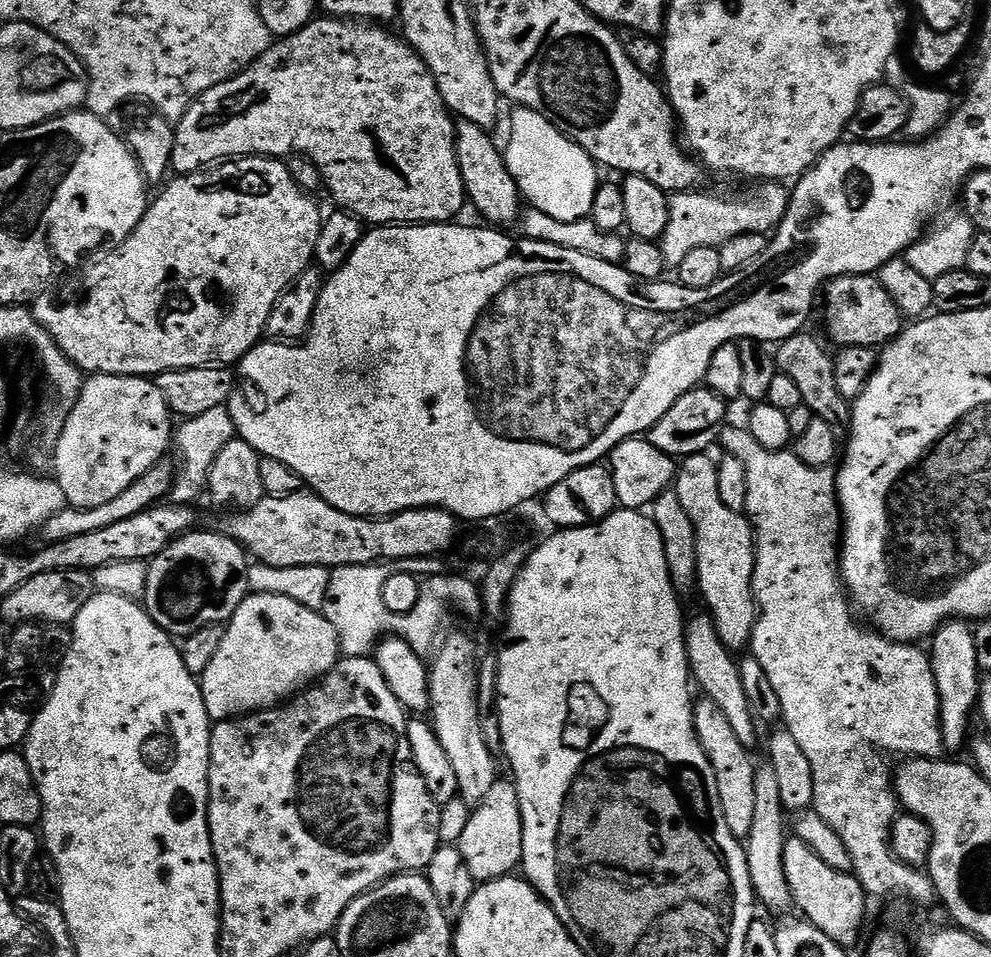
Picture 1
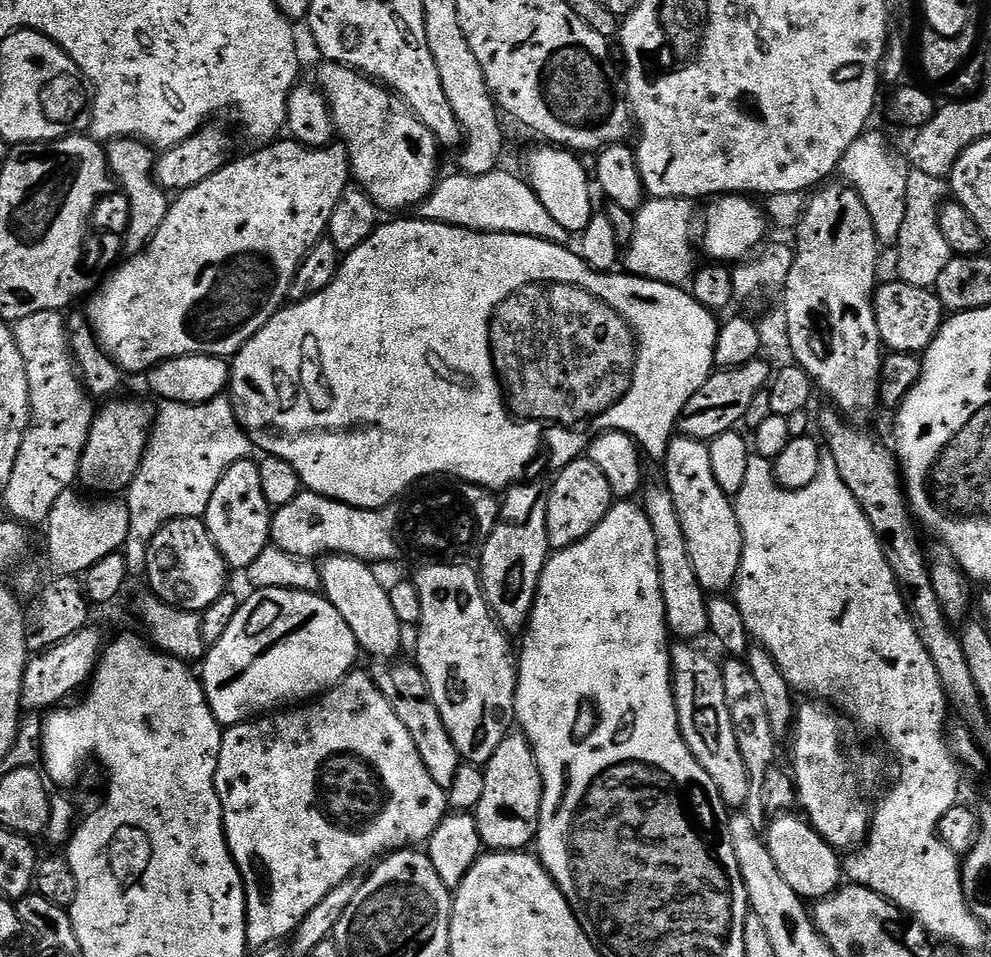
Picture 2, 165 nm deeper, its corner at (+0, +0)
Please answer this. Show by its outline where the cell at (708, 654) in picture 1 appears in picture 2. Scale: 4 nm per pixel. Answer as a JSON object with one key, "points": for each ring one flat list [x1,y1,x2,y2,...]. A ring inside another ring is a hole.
{"points":[[663,483,650,484,643,489,642,507,646,518,650,518,650,530,654,530,654,542,658,550,660,589,662,602,666,606,668,630,677,641,696,642,699,641,699,636,709,635,709,599,706,597,704,587,698,582,698,574,694,574,694,566,690,562,690,554,686,546,686,534,682,534,682,522,678,518,678,510,674,506,674,498,670,490]]}

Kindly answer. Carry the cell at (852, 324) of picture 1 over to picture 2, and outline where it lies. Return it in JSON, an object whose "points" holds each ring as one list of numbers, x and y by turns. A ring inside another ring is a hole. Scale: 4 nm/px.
{"points":[[893,279,893,284,881,283,877,287,872,305,880,331,880,343,888,352,922,354,934,342,938,330,944,325,946,309,932,288,919,288]]}

